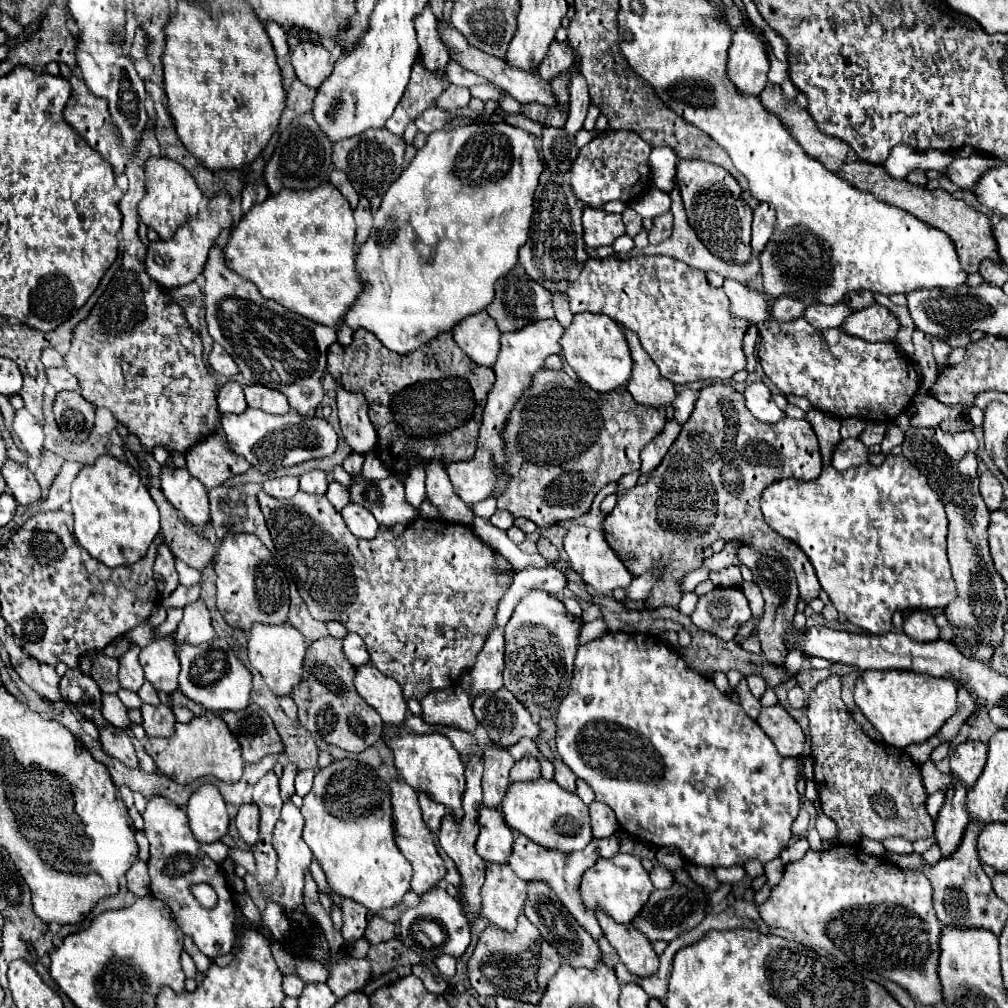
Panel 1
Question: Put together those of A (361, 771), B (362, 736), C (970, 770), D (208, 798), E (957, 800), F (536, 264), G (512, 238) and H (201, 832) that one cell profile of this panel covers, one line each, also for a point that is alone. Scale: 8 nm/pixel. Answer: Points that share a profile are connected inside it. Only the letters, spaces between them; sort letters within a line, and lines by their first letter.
A
B
C
D H
E
F
G

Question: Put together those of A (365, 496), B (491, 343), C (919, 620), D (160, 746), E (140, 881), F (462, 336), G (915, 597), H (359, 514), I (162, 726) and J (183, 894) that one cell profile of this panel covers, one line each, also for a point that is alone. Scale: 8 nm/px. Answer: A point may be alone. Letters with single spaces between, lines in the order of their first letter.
A
B F
C
D
E
G
H
I
J

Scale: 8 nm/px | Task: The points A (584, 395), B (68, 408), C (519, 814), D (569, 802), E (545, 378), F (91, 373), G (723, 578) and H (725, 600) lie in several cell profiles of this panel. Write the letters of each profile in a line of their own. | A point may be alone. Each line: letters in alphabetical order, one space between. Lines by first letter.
A E
B
C D
F
G
H

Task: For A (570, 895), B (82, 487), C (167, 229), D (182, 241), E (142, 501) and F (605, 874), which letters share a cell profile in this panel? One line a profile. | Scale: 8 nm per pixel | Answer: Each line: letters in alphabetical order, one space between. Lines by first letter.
A
B E
C
D
F

